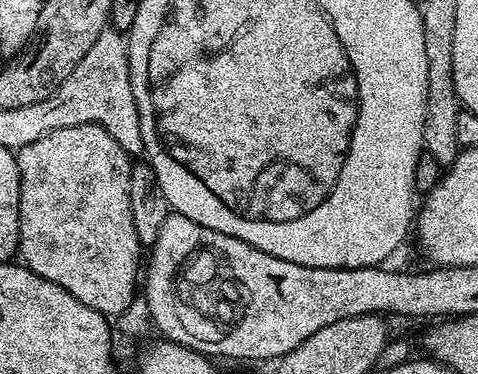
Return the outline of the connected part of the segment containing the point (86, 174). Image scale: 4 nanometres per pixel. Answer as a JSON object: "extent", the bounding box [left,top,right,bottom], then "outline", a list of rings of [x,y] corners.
{"extent":[16,124,143,318],"outline":[[[84,124],[83,126],[67,126],[63,130],[51,130],[51,134],[43,134],[35,142],[27,146],[16,149],[17,165],[19,166],[19,242],[17,250],[20,259],[26,268],[29,268],[39,278],[47,282],[55,282],[55,286],[63,286],[67,294],[74,296],[83,306],[91,306],[91,310],[101,313],[106,318],[116,318],[121,313],[129,309],[129,304],[135,298],[133,287],[138,287],[139,272],[137,276],[137,267],[143,264],[143,245],[137,231],[135,222],[131,218],[131,198],[129,197],[129,172],[131,167],[131,157],[129,153],[123,151],[119,142],[107,130],[103,130],[98,124]]]}

